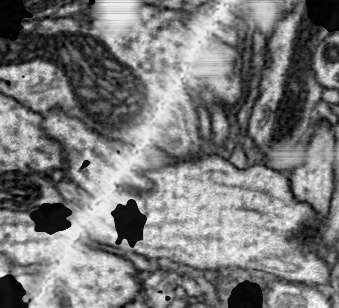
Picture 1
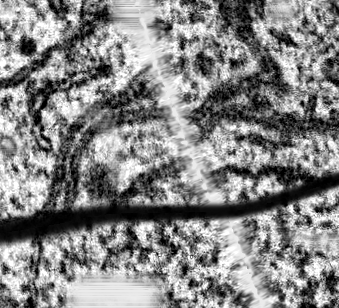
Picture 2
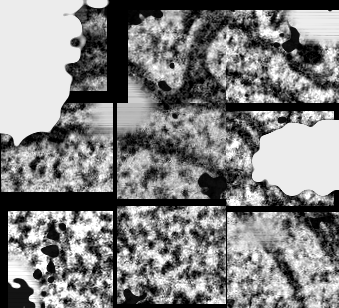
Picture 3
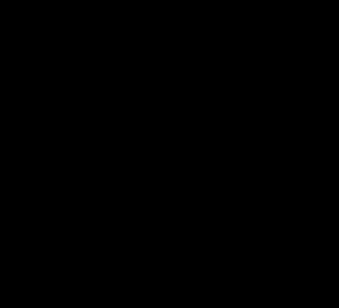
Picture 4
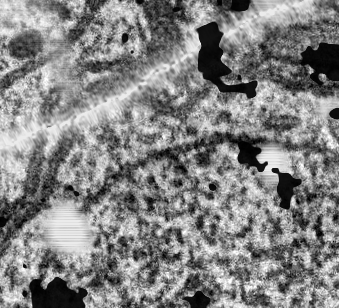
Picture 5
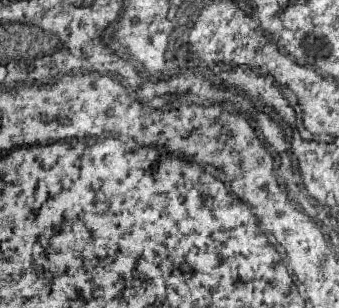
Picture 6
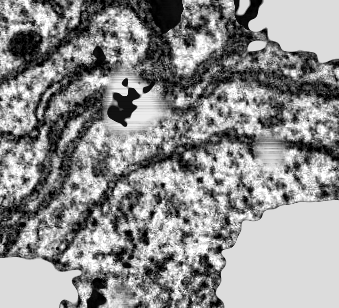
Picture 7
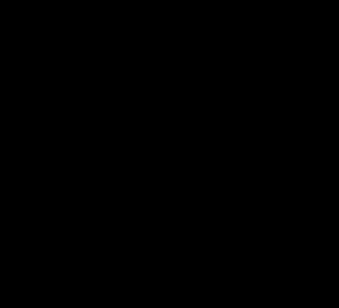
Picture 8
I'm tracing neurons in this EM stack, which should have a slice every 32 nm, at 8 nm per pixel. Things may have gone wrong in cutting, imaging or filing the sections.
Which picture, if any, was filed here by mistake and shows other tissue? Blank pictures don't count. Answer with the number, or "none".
1

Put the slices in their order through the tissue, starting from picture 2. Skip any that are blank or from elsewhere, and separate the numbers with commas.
2, 3, 7, 6, 5

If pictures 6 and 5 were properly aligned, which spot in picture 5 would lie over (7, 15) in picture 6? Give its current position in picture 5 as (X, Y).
(326, 17)

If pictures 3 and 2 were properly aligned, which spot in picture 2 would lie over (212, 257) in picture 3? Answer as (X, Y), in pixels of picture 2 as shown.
(123, 229)

